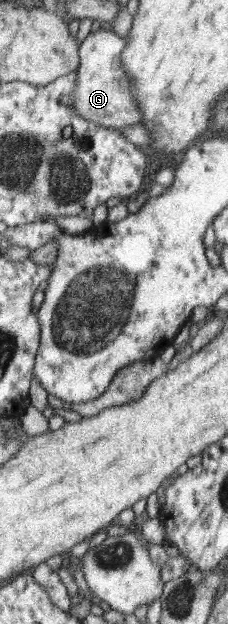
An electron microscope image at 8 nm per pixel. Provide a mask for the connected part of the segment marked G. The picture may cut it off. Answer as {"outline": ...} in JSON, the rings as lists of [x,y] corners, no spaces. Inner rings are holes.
{"outline":[[[110,29],[93,31],[80,43],[79,86],[76,86],[75,94],[68,95],[68,102],[76,106],[80,116],[106,128],[121,129],[142,122],[140,104],[136,104],[136,96],[132,94],[132,80],[124,70],[126,45],[128,38],[118,36]]]}

